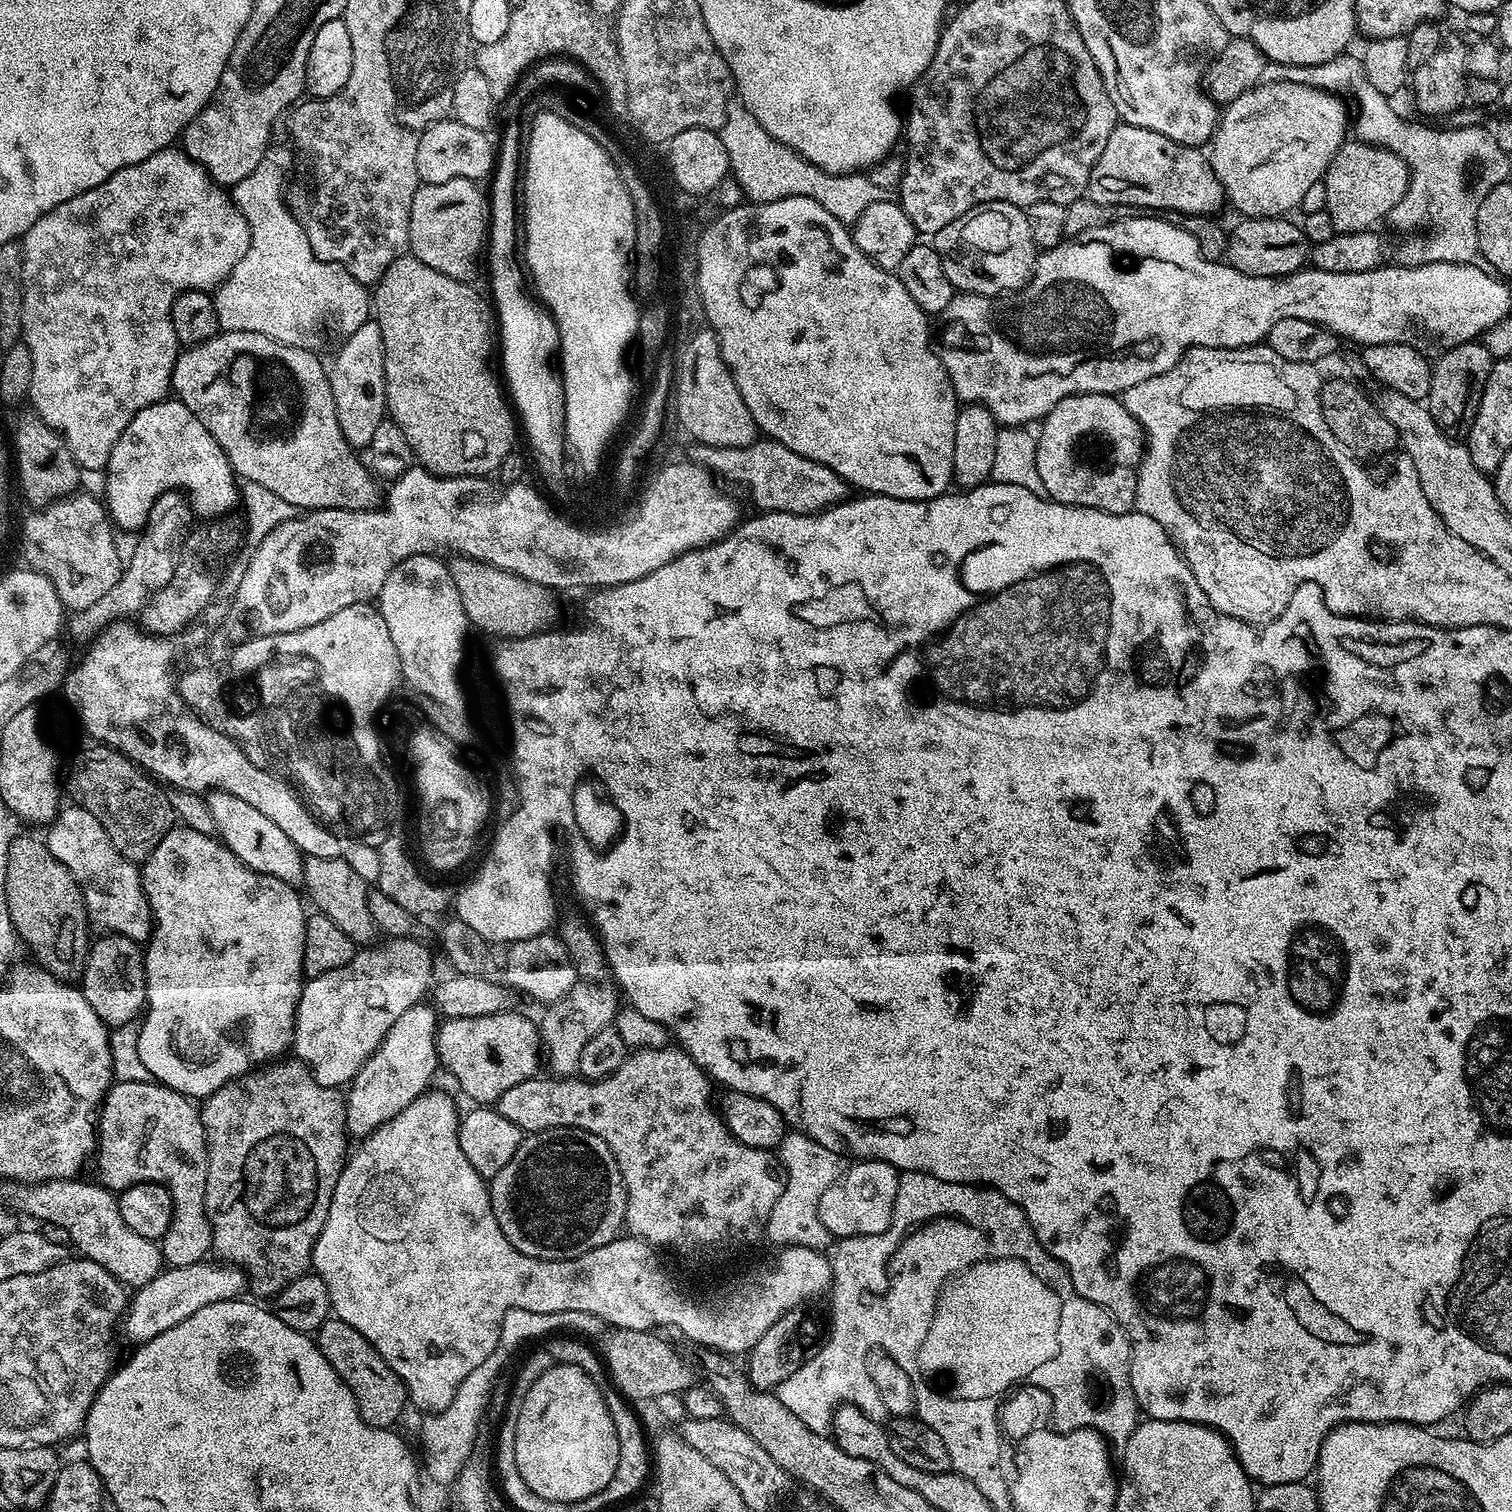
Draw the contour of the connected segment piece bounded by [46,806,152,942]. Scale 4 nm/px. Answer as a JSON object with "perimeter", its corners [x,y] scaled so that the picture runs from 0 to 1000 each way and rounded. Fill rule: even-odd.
{"perimeter":[[[50,533],[40,534],[37,542],[31,546],[30,558],[33,565],[46,575],[52,583],[58,608],[71,618],[83,619],[91,623],[97,622],[101,618],[101,603],[95,591],[94,577],[88,569],[84,569],[70,554],[67,544],[60,536]]]}

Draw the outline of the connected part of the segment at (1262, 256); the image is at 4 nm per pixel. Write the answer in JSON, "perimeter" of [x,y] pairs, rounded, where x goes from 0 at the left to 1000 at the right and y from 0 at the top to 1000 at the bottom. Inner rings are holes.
{"perimeter":[[[832,143],[823,144],[812,153],[812,174],[816,179],[827,183],[853,183],[859,180],[866,172],[866,162],[862,150],[854,144]]]}

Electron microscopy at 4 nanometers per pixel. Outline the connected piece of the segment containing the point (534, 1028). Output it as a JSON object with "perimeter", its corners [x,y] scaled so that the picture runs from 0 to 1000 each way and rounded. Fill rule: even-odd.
{"perimeter":[[[344,668],[330,669],[319,673],[294,675],[288,681],[288,697],[290,703],[299,708],[302,718],[312,729],[317,731],[325,731],[330,725],[337,721],[337,718],[343,718],[343,716],[348,716],[355,711],[354,706],[358,704],[357,681],[354,674],[346,672]]]}

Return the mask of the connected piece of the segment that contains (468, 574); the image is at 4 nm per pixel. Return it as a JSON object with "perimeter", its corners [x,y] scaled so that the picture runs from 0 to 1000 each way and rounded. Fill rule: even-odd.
{"perimeter":[[[302,368],[296,371],[296,378],[299,380],[300,388],[306,396],[306,401],[310,407],[310,413],[313,416],[318,415],[323,418],[327,422],[338,422],[342,423],[346,421],[352,421],[354,418],[359,418],[363,415],[365,407],[368,405],[368,397],[363,390],[359,389],[350,384],[346,384],[345,381],[341,381],[339,378],[333,378],[331,376],[324,374],[318,370],[312,370],[310,368]]]}

